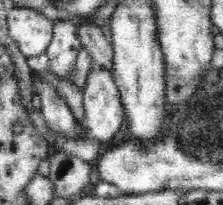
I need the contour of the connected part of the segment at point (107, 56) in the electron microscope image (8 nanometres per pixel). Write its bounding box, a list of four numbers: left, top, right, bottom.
[76,23,114,72]

